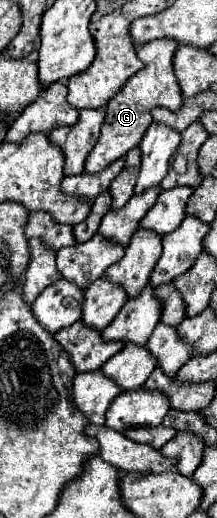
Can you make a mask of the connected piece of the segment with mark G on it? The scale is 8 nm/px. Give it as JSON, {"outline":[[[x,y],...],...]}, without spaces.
{"outline":[[[154,40],[152,44],[144,44],[138,48],[138,58],[142,60],[144,68],[136,72],[124,88],[106,104],[106,118],[102,124],[102,134],[94,146],[94,150],[88,154],[84,170],[88,174],[102,172],[108,164],[124,158],[132,148],[136,148],[146,132],[146,128],[152,124],[150,110],[152,108],[168,108],[172,112],[178,112],[182,106],[182,94],[180,86],[176,82],[176,76],[172,72],[172,58],[178,48],[176,40]]]}

